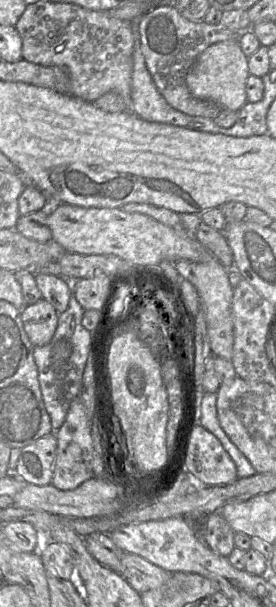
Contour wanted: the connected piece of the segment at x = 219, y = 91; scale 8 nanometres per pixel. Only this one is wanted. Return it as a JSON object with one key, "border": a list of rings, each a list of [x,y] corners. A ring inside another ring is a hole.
{"border":[[[228,40],[209,46],[197,57],[186,75],[186,85],[194,97],[214,103],[221,109],[238,112],[247,102],[246,81],[249,75],[248,57],[239,41]]]}

